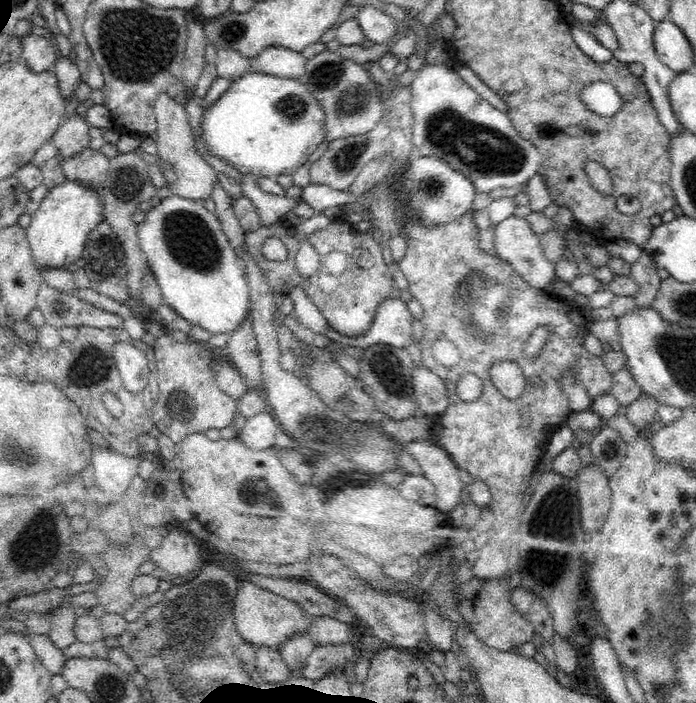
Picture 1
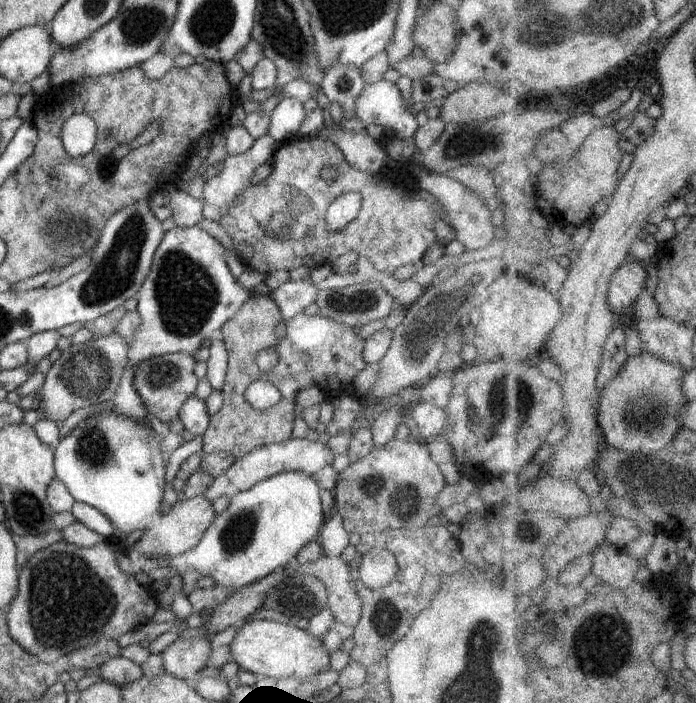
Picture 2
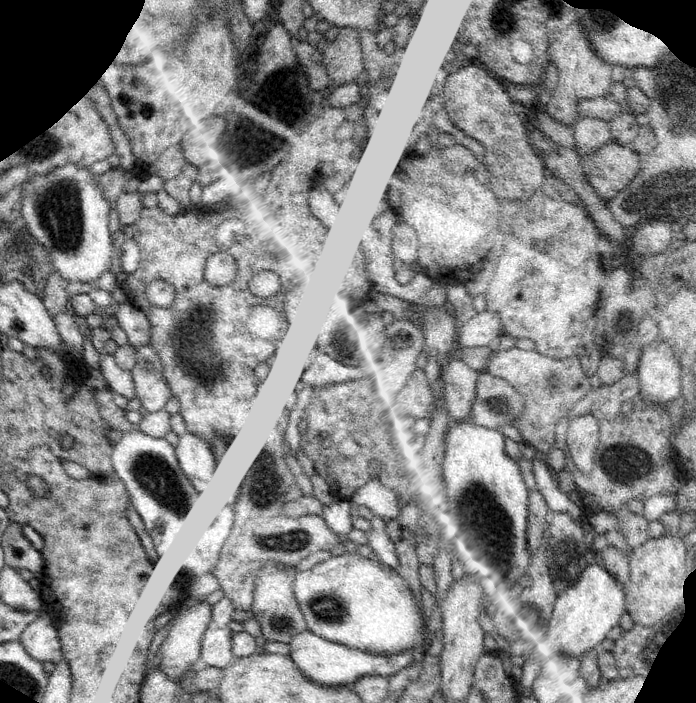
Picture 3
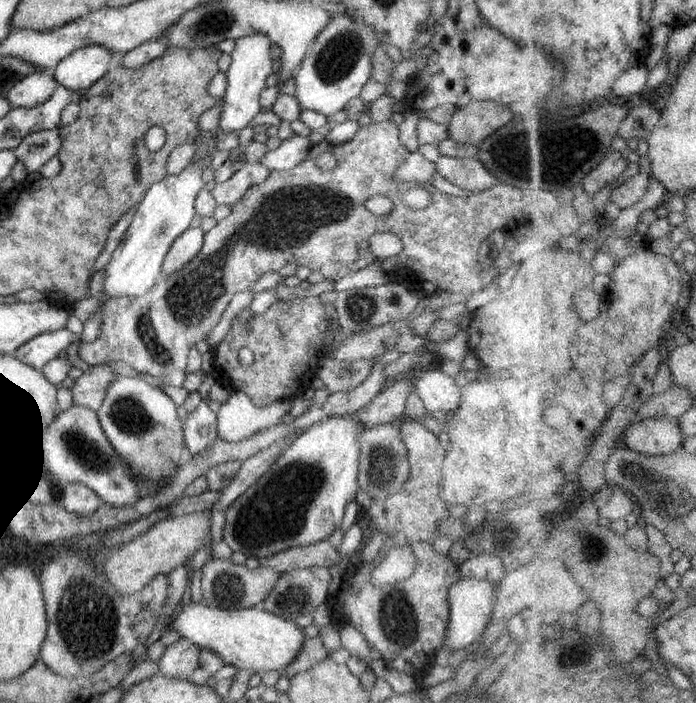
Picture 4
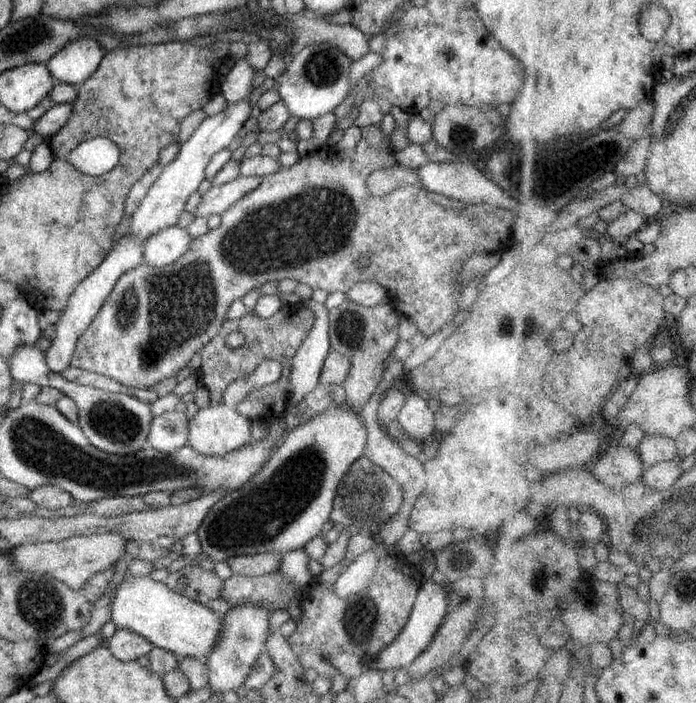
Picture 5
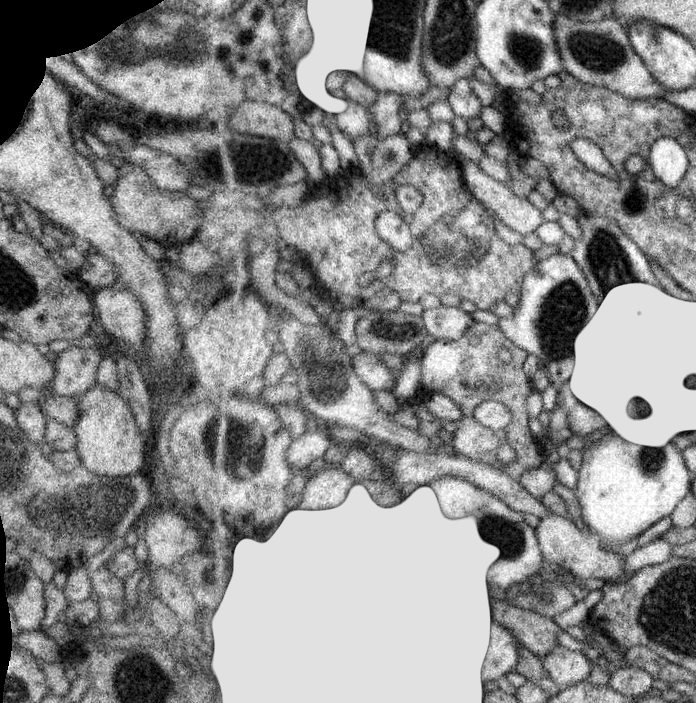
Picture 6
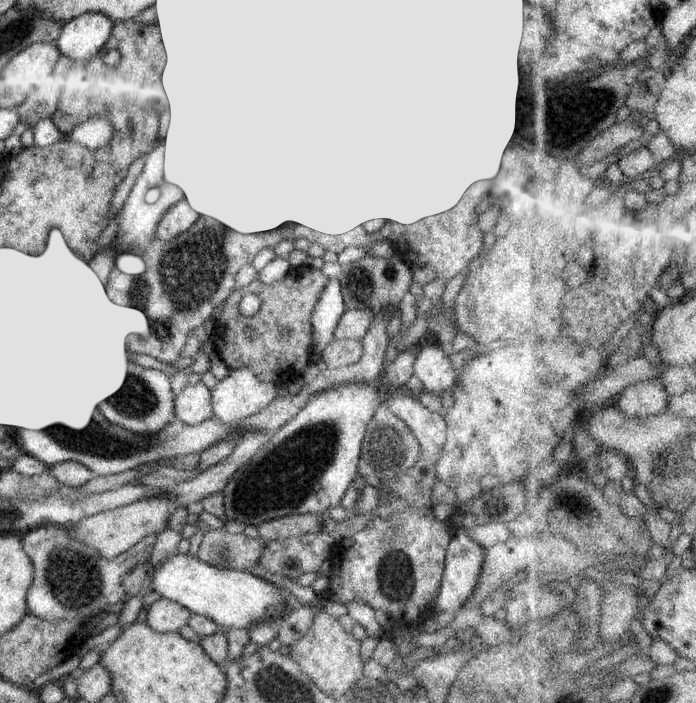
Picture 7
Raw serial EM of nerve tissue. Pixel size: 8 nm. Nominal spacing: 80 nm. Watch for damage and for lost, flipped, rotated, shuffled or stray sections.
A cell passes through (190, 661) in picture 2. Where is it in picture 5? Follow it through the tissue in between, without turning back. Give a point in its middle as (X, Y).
(125, 646)

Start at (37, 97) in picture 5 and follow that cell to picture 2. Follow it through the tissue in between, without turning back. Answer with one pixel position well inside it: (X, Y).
(21, 56)

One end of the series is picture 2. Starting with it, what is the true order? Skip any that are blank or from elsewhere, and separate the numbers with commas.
2, 6, 1, 3, 4, 7, 5

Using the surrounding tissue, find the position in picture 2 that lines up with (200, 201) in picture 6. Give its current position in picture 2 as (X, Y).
(542, 178)

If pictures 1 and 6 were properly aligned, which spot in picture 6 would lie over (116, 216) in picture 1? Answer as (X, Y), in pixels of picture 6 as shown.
(504, 601)

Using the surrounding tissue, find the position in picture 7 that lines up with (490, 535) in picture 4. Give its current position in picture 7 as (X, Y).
(490, 502)

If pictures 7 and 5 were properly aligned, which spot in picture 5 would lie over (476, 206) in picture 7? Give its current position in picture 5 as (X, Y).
(469, 260)

